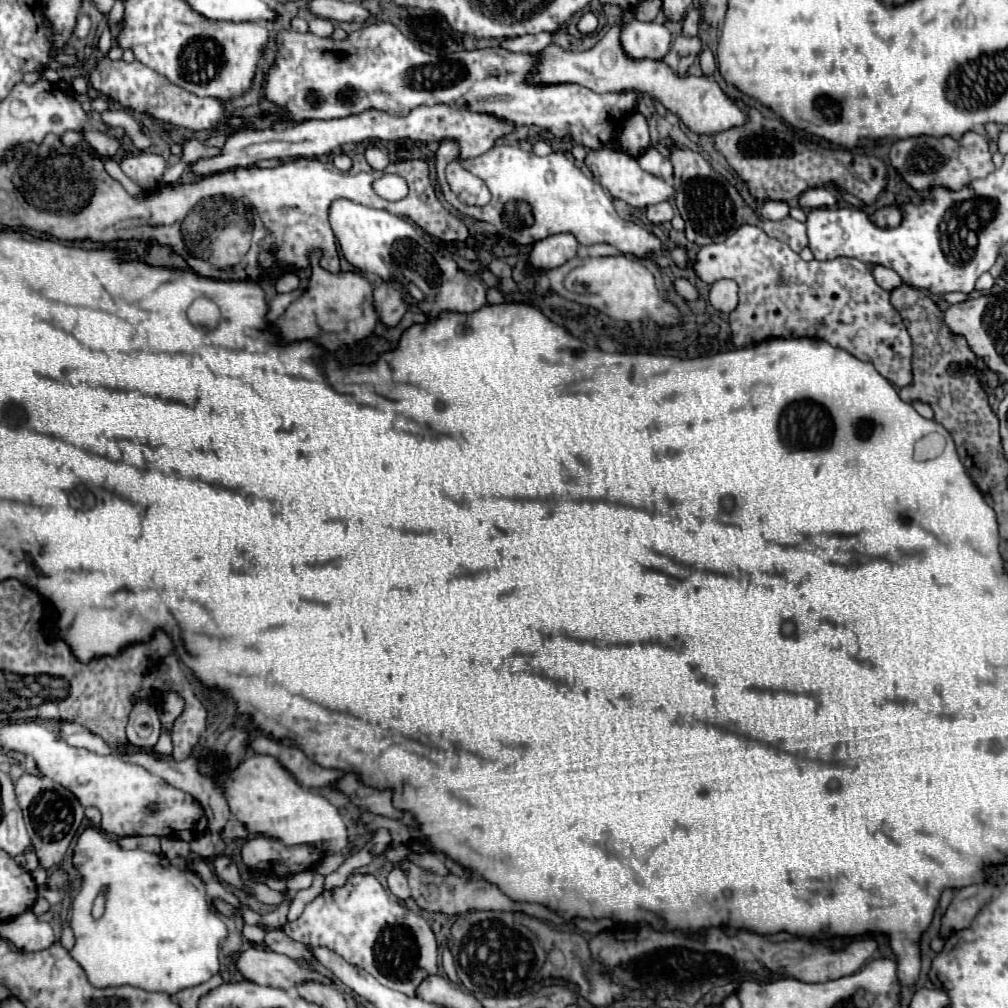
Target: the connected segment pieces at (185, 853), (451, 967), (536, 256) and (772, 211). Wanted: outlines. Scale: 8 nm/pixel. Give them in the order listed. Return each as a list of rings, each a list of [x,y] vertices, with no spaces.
[[[161,839],[161,853],[167,857],[191,857],[189,843],[181,839]]]
[[[448,948],[442,951],[442,966],[447,977],[454,983],[459,981],[457,970],[455,969],[455,960]]]
[[[559,233],[545,237],[531,245],[527,271],[549,271],[561,267],[565,261],[577,255],[577,239],[571,233]]]
[[[765,201],[761,207],[763,219],[785,219],[789,215],[789,203],[785,201]]]

